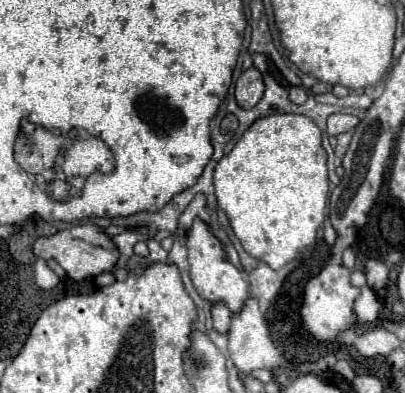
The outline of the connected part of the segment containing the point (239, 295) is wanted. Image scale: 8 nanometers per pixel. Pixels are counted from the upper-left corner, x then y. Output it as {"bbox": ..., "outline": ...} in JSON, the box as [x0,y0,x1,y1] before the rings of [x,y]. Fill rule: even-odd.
{"bbox":[187,218,249,312],"outline":[[[195,218],[189,234],[187,234],[187,250],[189,250],[189,274],[193,280],[193,286],[197,288],[197,292],[209,300],[209,302],[217,302],[223,300],[231,312],[239,312],[241,304],[245,298],[249,298],[249,284],[247,278],[241,270],[237,270],[225,252],[223,242],[211,232],[209,224],[203,222],[201,218]]]}

